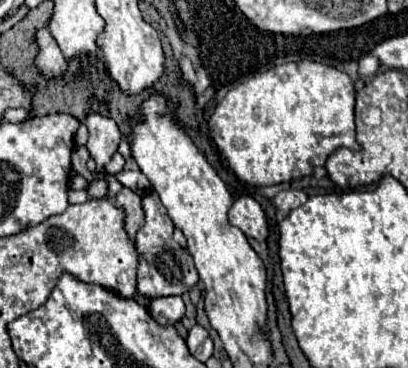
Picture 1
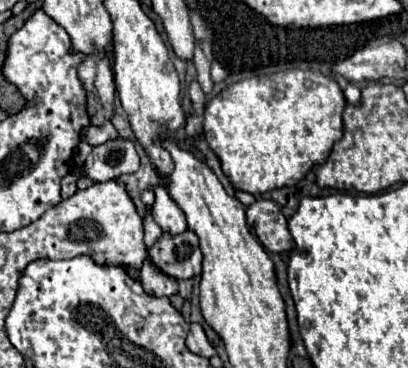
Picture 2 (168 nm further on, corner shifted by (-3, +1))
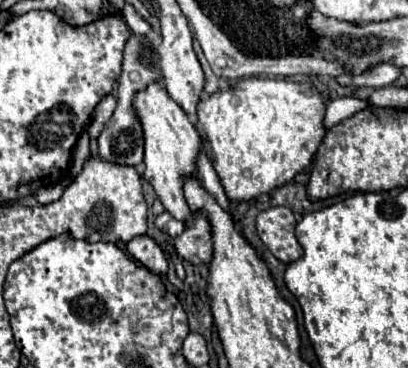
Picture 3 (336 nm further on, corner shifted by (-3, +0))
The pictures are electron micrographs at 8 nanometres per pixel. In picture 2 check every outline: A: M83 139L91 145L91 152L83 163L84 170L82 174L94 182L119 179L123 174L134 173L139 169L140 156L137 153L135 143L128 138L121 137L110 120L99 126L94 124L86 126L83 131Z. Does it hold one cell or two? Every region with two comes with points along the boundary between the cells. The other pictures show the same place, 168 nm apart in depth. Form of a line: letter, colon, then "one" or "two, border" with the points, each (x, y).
A: two, border (120, 135), (107, 139), (91, 148)

